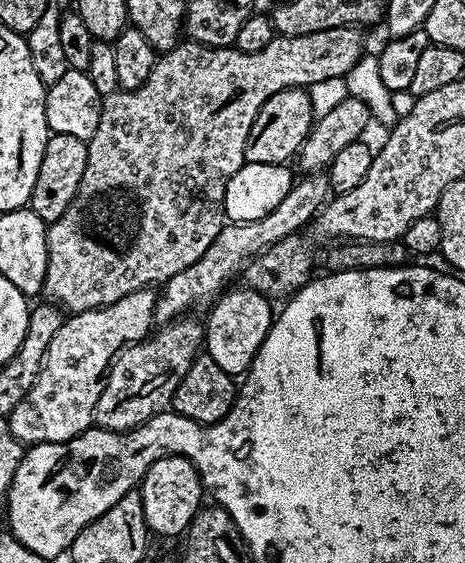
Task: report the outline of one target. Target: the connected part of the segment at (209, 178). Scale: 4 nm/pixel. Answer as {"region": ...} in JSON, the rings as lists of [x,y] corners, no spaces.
{"region":[[[343,25],[334,27],[330,31],[314,31],[310,35],[294,35],[293,37],[277,35],[268,46],[262,47],[262,51],[253,53],[238,51],[235,47],[215,49],[209,45],[199,45],[197,41],[191,39],[184,39],[170,52],[157,56],[156,65],[150,71],[150,79],[146,79],[142,87],[120,89],[111,93],[103,102],[98,119],[98,131],[94,131],[94,135],[88,140],[86,172],[82,175],[82,183],[78,183],[78,195],[74,195],[70,207],[66,207],[66,215],[62,215],[62,219],[48,225],[48,262],[44,276],[43,296],[53,297],[53,299],[48,298],[53,302],[61,301],[56,303],[63,306],[69,314],[82,313],[91,309],[101,309],[110,303],[118,303],[118,299],[139,289],[159,286],[169,281],[174,275],[178,275],[178,271],[190,267],[190,263],[198,260],[202,251],[206,251],[206,247],[214,243],[214,235],[218,235],[218,231],[222,231],[222,227],[226,224],[224,216],[226,187],[232,176],[246,163],[244,159],[246,139],[250,135],[250,127],[254,127],[254,119],[258,111],[262,111],[262,103],[266,103],[270,95],[278,95],[278,91],[283,89],[309,87],[335,77],[347,78],[354,63],[358,63],[358,59],[366,53],[364,37],[360,33],[363,32],[355,25]]]}

